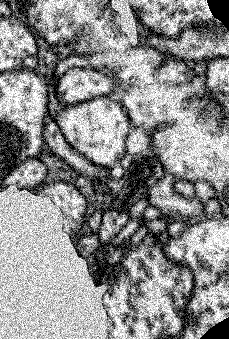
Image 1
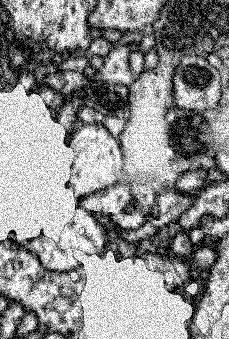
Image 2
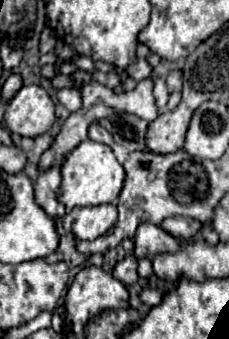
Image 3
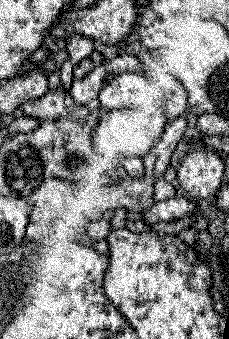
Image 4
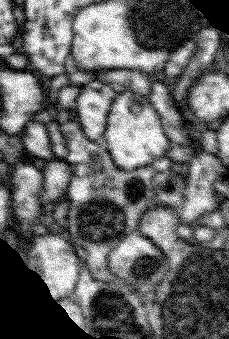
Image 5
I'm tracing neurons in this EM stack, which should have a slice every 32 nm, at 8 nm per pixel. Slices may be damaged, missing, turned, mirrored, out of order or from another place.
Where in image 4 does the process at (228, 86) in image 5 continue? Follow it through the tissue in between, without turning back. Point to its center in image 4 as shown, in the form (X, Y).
(200, 173)

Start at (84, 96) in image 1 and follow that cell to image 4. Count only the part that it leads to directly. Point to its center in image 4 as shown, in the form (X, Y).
(131, 88)

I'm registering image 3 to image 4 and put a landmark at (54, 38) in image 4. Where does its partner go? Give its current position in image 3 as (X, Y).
(140, 311)

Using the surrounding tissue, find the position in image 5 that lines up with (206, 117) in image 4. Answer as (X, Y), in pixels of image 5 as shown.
(169, 64)

